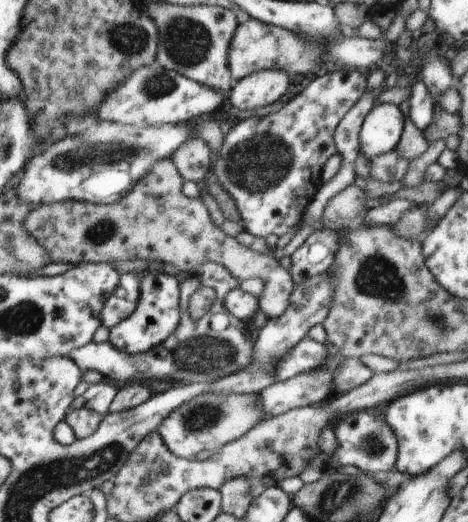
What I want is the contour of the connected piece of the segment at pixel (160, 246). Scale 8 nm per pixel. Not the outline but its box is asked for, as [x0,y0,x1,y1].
[21,157,295,320]

